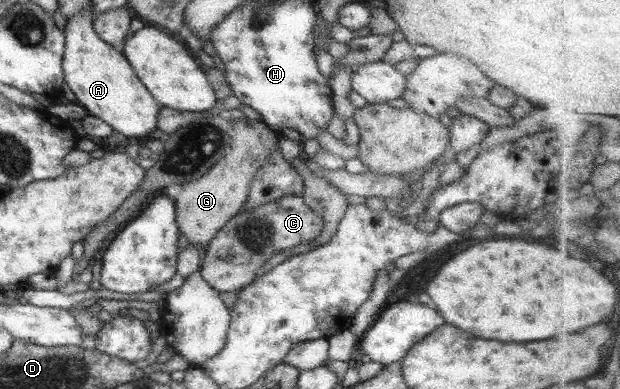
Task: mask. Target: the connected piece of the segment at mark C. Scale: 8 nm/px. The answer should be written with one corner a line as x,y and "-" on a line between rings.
285,195
274,202
243,210
216,234
202,251
200,274
219,292
234,292
254,282
258,271
270,258
282,250
310,243
323,232
323,218
315,213
300,195

